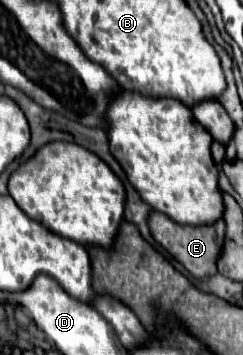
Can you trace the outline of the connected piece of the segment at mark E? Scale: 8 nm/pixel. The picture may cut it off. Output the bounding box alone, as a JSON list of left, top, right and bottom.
[147,211,225,279]

